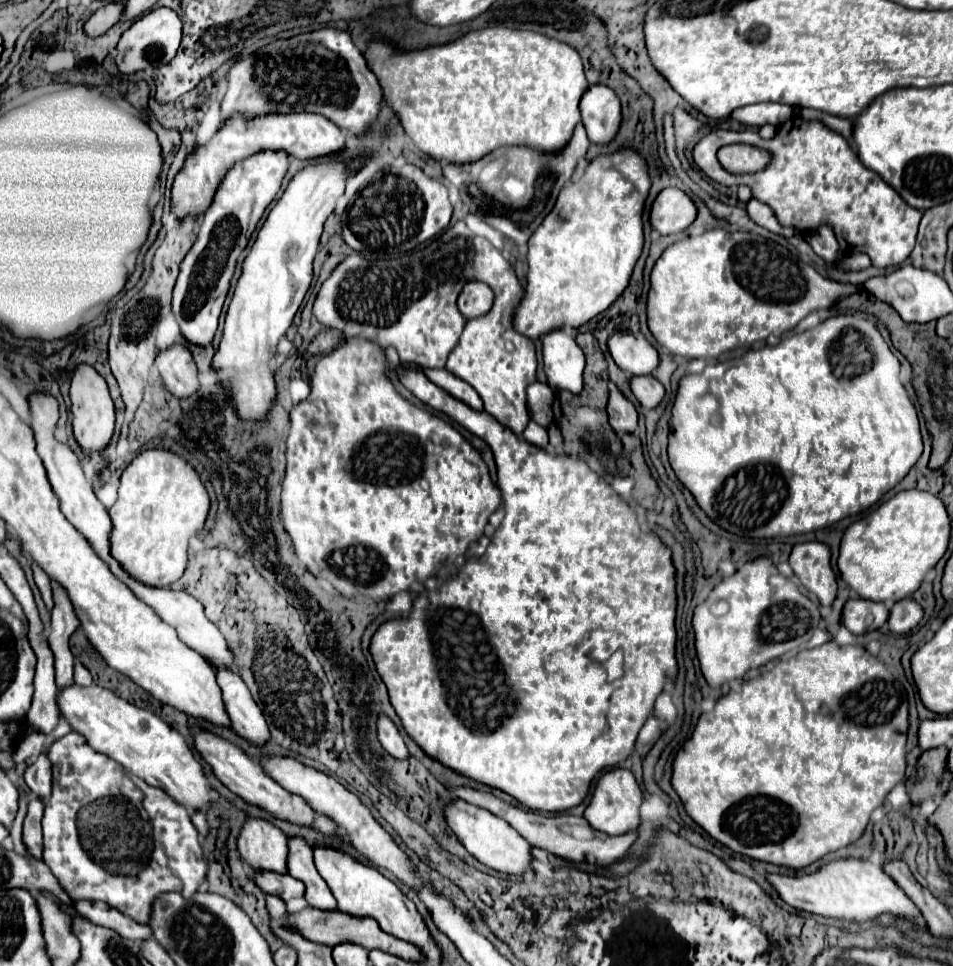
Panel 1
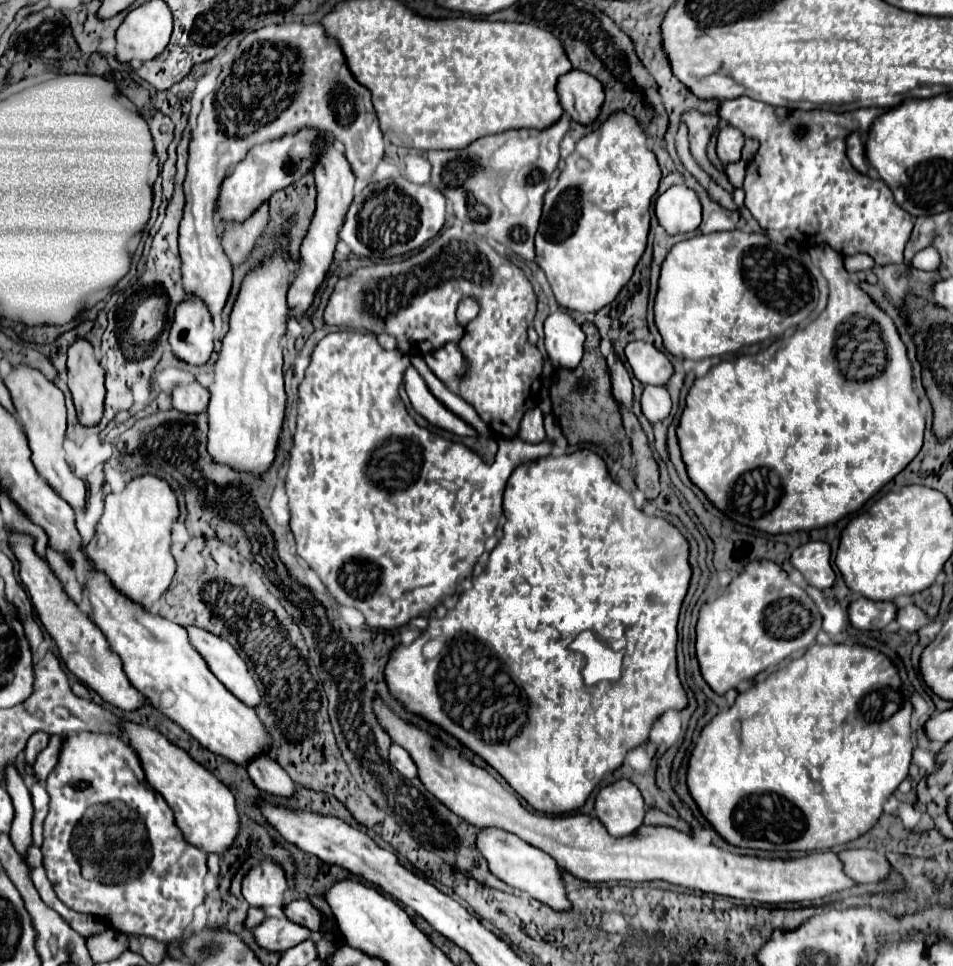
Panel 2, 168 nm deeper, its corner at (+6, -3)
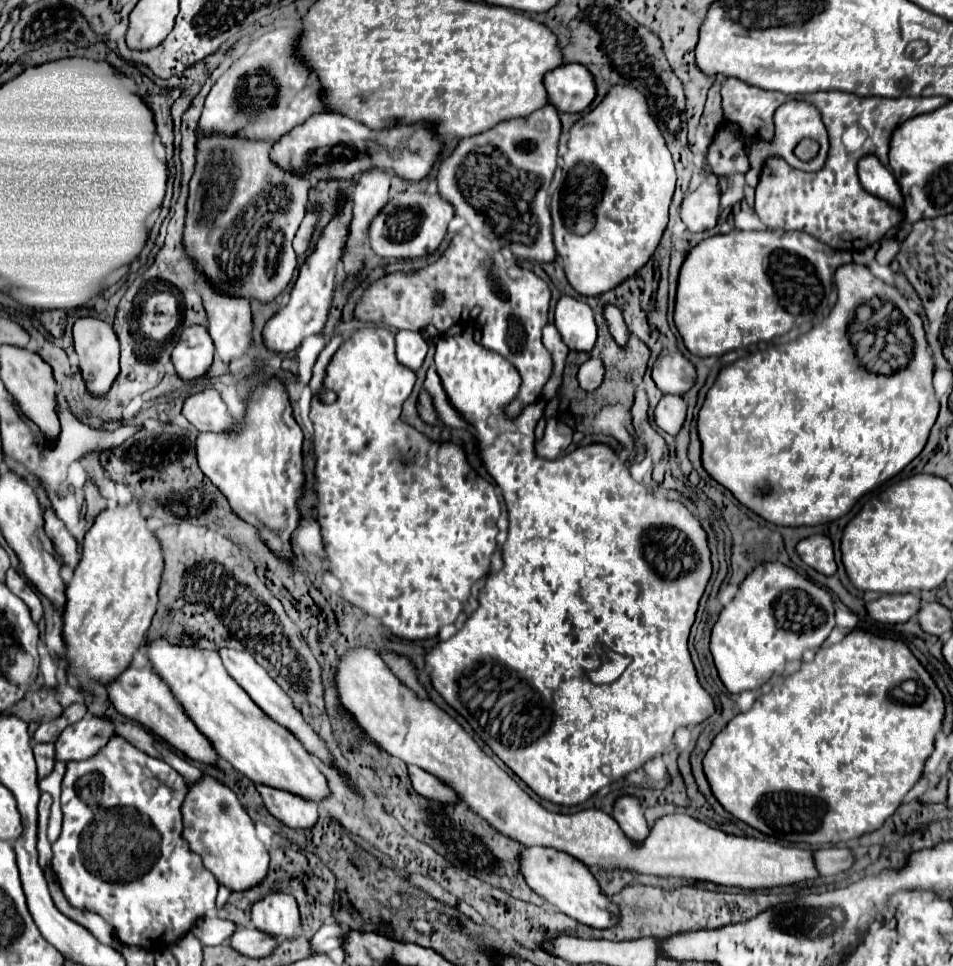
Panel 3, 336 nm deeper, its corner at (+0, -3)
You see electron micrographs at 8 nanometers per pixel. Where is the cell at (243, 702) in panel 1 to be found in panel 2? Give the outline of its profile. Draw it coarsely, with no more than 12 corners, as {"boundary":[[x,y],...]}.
{"boundary":[[268,752],[246,768],[262,792],[292,796],[296,784]]}

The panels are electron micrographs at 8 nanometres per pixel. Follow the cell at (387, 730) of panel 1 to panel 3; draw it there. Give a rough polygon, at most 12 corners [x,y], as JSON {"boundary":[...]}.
{"boundary":[[408,766],[416,792],[444,804],[462,802],[456,790],[418,766]]}

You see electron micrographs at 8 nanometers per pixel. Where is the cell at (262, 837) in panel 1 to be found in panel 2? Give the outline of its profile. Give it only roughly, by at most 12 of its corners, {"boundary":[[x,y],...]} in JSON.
{"boundary":[[270,856],[242,878],[250,906],[282,908],[286,872]]}

